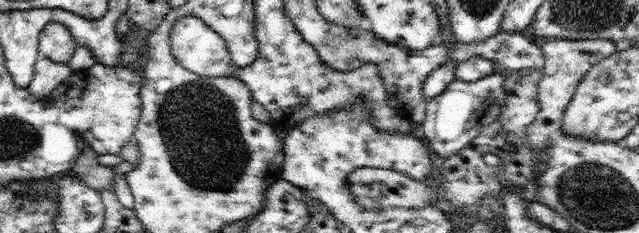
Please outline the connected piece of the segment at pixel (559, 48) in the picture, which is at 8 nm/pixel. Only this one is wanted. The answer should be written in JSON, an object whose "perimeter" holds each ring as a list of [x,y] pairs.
{"perimeter":[[[549,38],[541,49],[546,63],[543,67],[544,75],[538,86],[539,112],[525,133],[531,150],[537,158],[544,149],[545,141],[560,131],[565,109],[574,97],[576,88],[584,79],[585,73],[594,65],[613,55],[617,50],[617,45],[609,39]]]}

